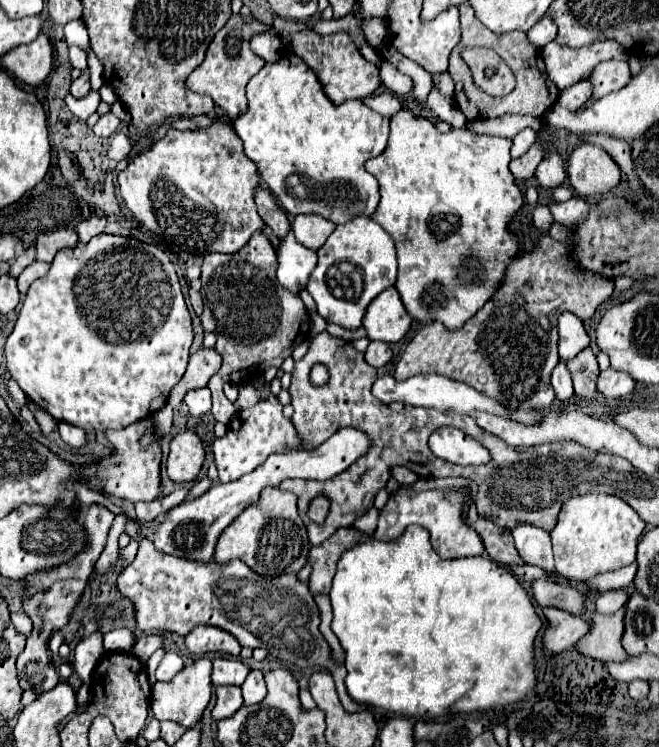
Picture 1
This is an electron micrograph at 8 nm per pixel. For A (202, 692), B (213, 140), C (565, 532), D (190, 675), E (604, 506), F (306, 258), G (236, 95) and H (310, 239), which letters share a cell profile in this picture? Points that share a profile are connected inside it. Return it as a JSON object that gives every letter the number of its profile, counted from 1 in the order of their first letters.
{"A":1,"B":2,"C":3,"D":1,"E":3,"F":4,"G":5,"H":6}

